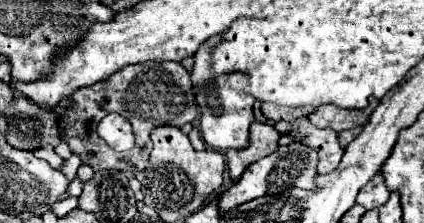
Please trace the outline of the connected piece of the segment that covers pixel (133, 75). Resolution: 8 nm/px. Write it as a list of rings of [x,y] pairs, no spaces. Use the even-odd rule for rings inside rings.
[[[146,62],[122,68],[108,80],[102,80],[94,86],[80,88],[72,96],[72,110],[68,108],[66,116],[60,118],[60,136],[66,138],[70,150],[82,158],[84,164],[92,164],[94,170],[122,170],[136,172],[148,166],[148,158],[152,152],[150,132],[156,126],[184,126],[186,122],[194,122],[198,116],[198,106],[192,94],[190,72],[180,62]],[[108,112],[118,112],[126,116],[132,124],[136,146],[128,152],[116,150],[98,150],[96,148],[96,128],[90,126],[90,118],[104,118]]]

